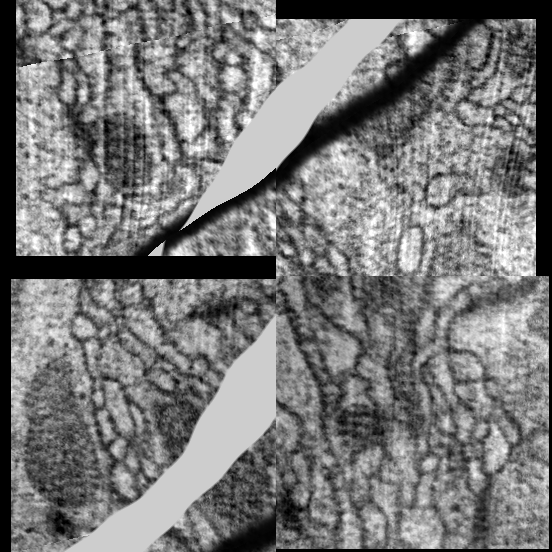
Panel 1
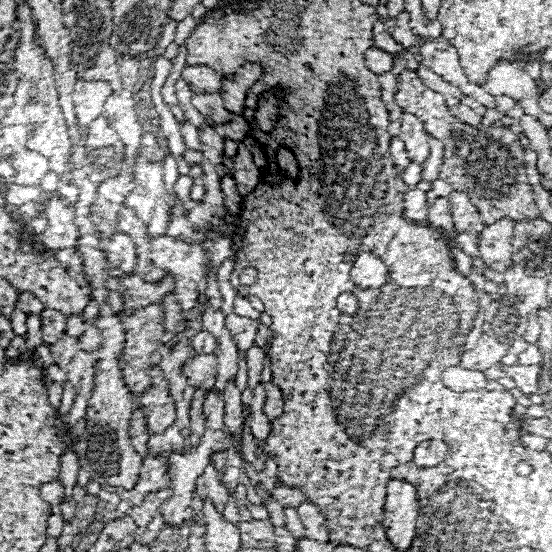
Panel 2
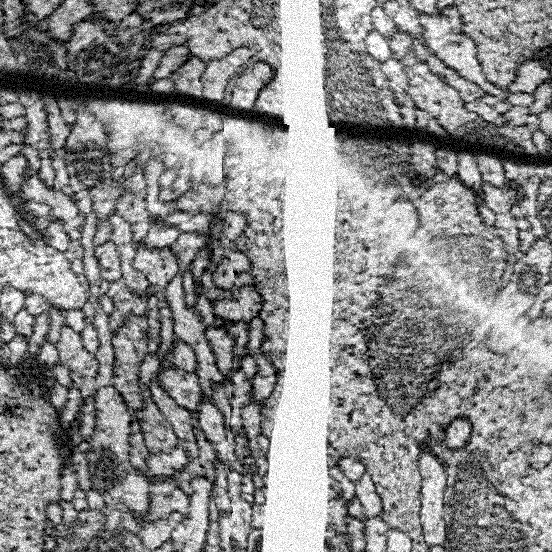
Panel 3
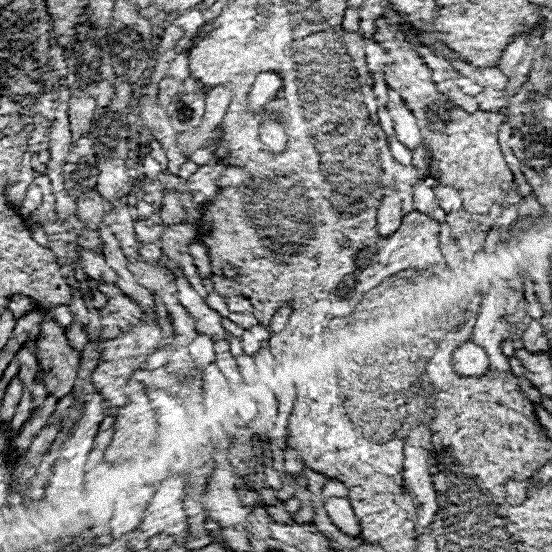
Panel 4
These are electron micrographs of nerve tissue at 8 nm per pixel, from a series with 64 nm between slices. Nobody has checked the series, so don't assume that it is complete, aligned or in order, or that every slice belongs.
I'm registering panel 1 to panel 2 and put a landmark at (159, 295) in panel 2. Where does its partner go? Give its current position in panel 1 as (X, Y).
(137, 0)

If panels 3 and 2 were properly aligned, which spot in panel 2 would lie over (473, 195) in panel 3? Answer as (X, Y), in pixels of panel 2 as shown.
(446, 239)

